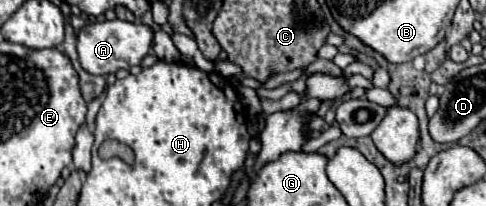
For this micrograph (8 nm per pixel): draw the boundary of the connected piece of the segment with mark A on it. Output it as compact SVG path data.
M120 19L104 21L104 23L90 23L80 29L78 33L78 59L84 71L92 75L110 75L118 69L130 69L140 65L140 61L152 49L152 29L142 23L126 23Z

